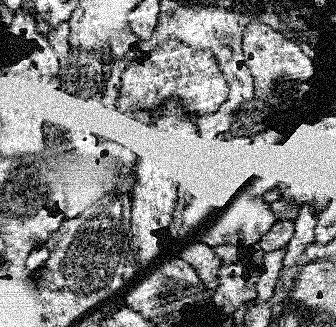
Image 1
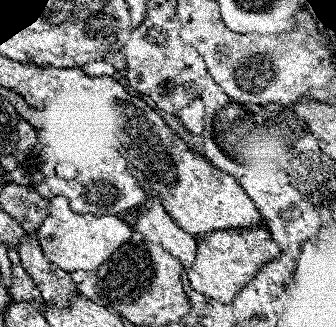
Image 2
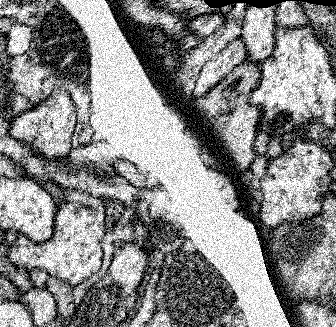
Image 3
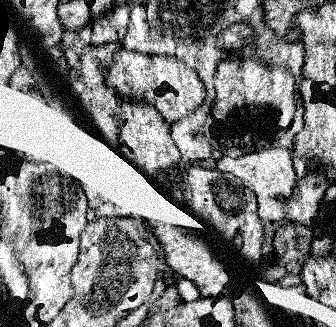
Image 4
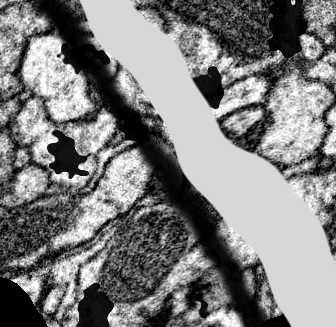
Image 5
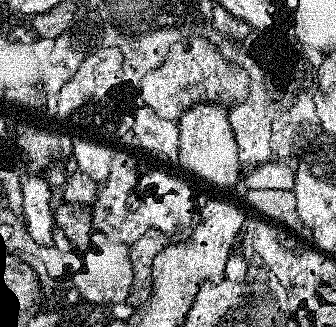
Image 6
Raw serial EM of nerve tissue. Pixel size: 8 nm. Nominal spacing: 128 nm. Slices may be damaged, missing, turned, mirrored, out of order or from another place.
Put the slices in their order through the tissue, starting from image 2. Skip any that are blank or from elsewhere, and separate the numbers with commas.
2, 4, 6, 1, 5, 3

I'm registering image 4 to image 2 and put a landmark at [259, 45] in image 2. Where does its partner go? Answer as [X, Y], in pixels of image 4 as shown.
[36, 216]

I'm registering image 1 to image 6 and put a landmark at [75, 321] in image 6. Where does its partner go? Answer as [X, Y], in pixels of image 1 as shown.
[280, 317]

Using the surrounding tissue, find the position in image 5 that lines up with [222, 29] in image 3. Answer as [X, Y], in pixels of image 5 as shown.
[313, 52]

